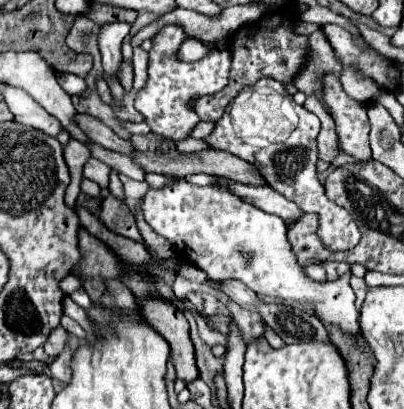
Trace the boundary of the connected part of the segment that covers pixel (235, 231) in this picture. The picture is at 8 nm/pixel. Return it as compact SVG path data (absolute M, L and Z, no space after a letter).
M177 179L163 189L149 189L141 211L151 229L179 249L181 259L197 265L211 279L239 279L255 293L273 295L283 303L307 303L321 321L335 323L345 333L361 333L355 293L349 287L352 273L329 283L311 281L295 261L291 245L287 245L287 225L281 217L255 209L239 201L239 197L231 197L223 187L197 187L185 179Z

